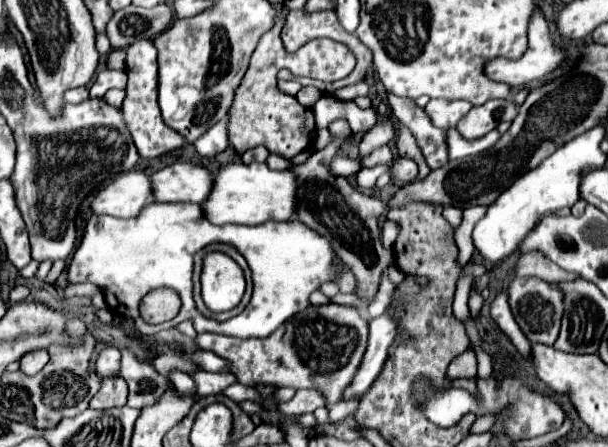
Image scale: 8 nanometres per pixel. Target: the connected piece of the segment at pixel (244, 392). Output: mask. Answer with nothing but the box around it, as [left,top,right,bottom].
[221,383,259,403]

